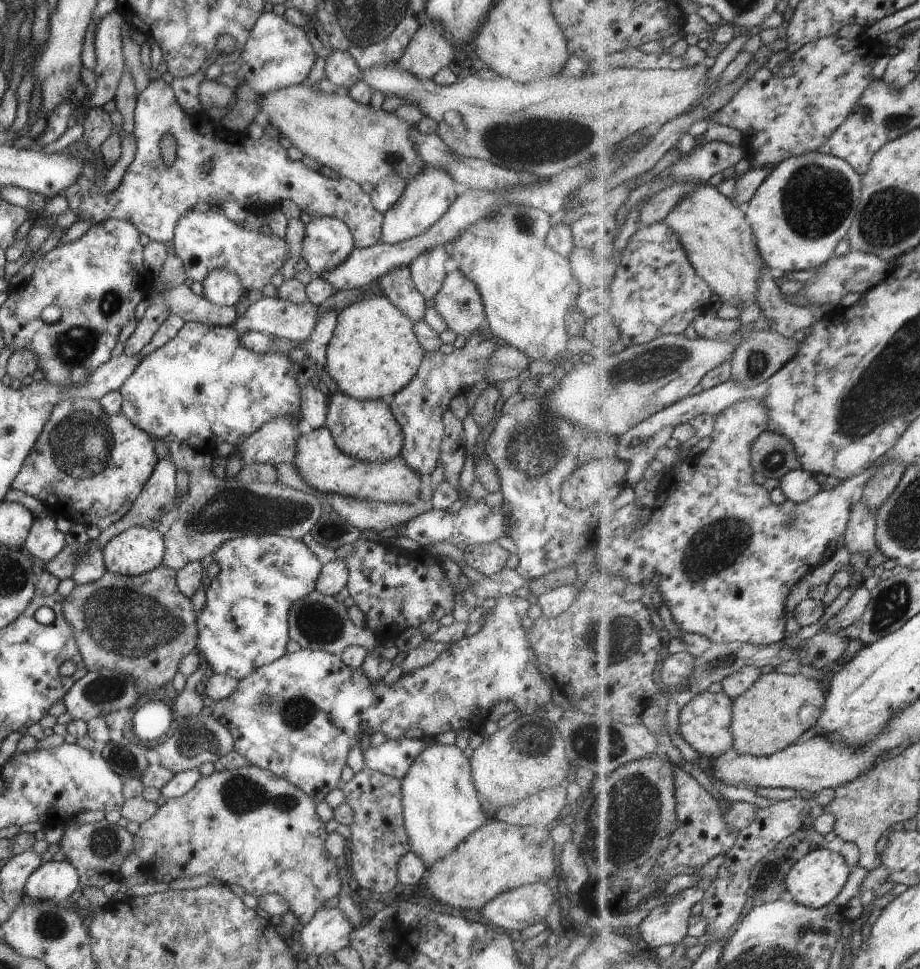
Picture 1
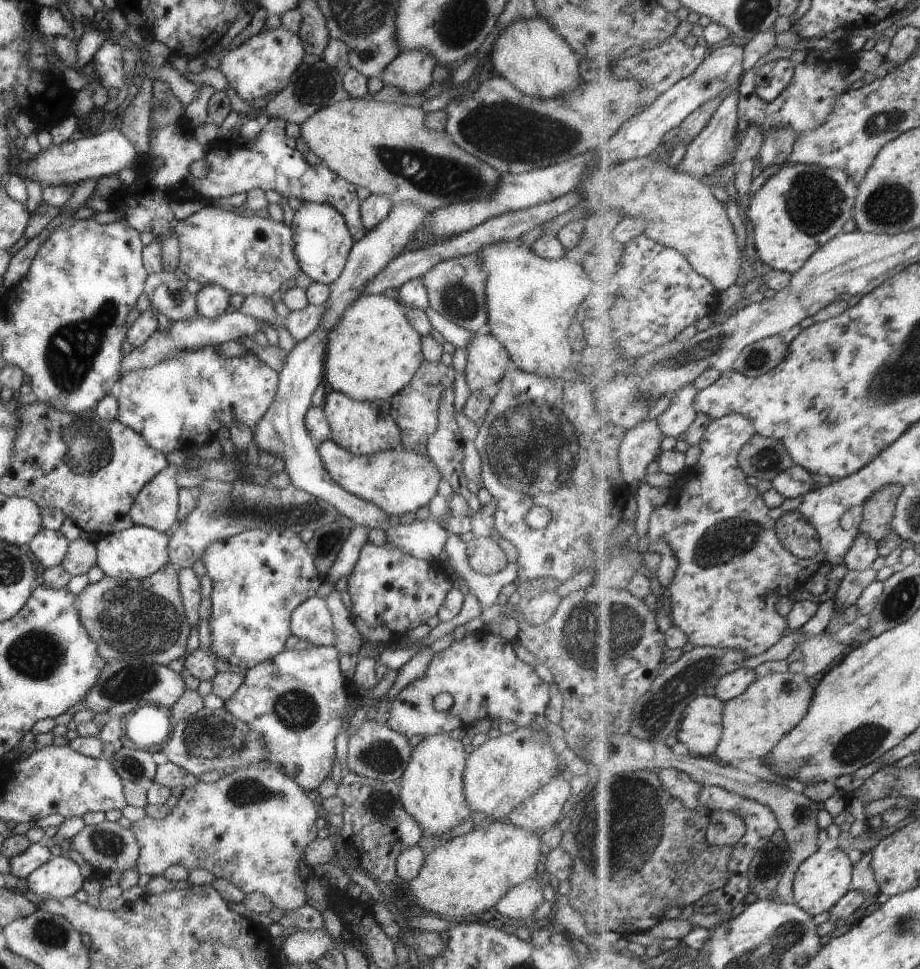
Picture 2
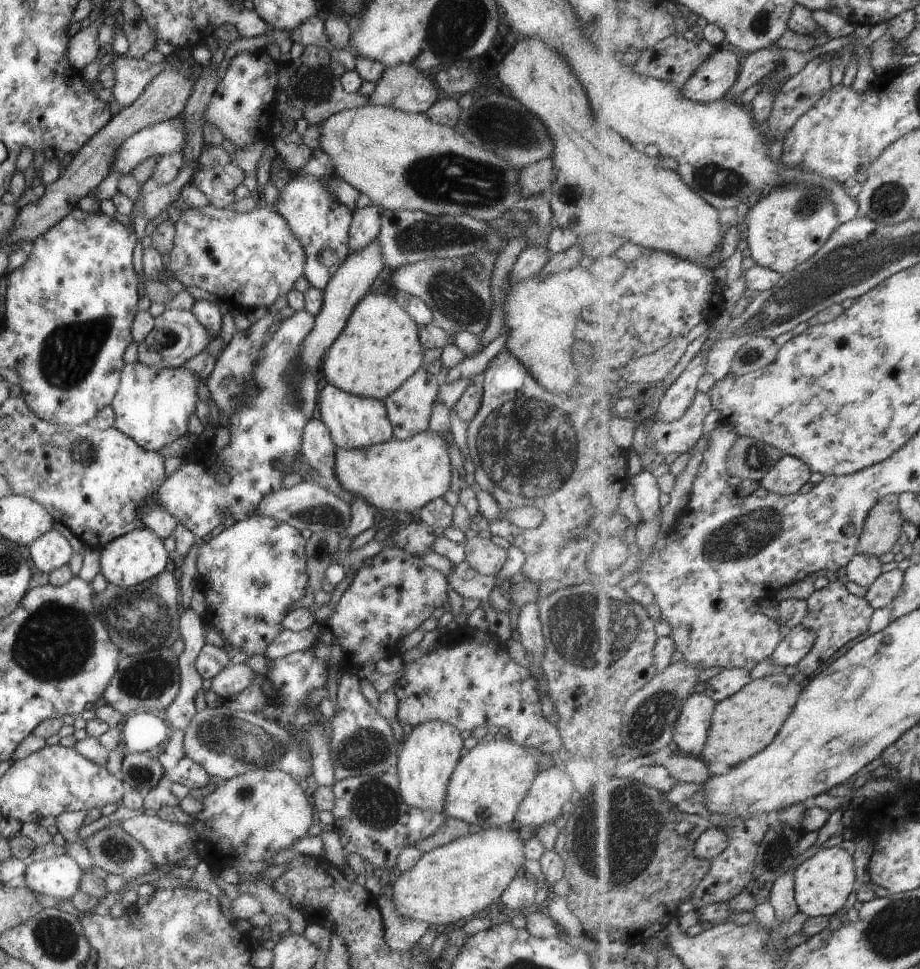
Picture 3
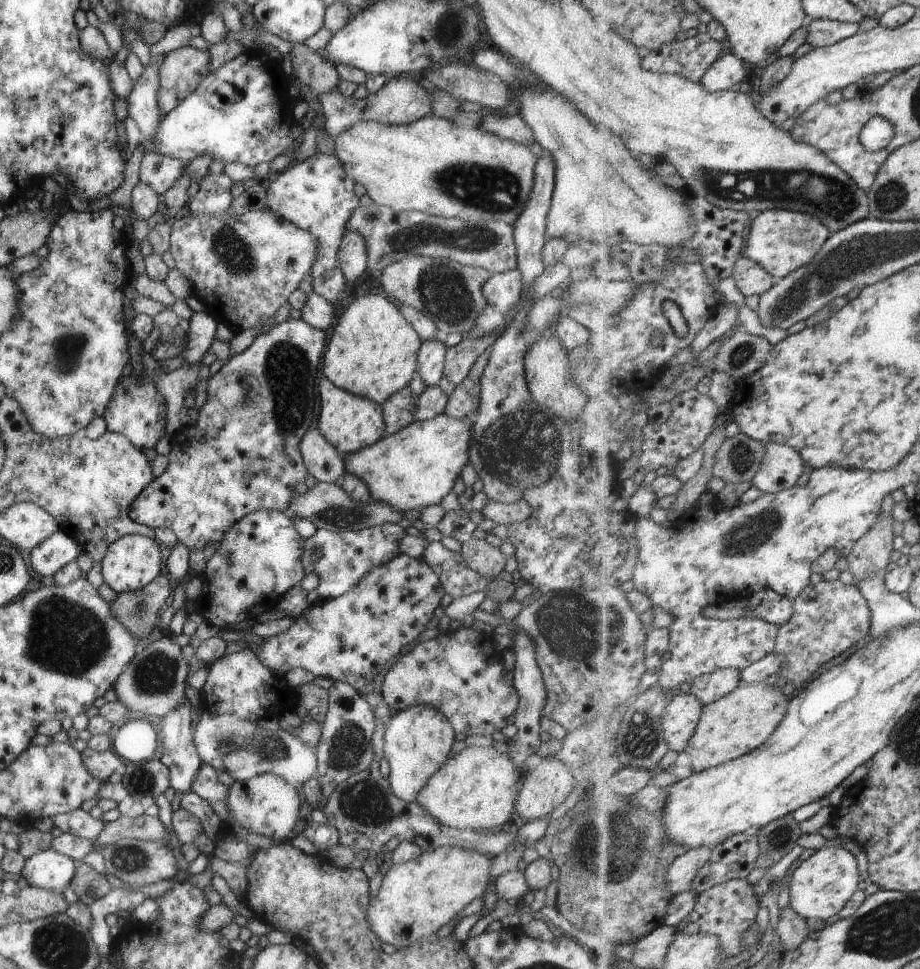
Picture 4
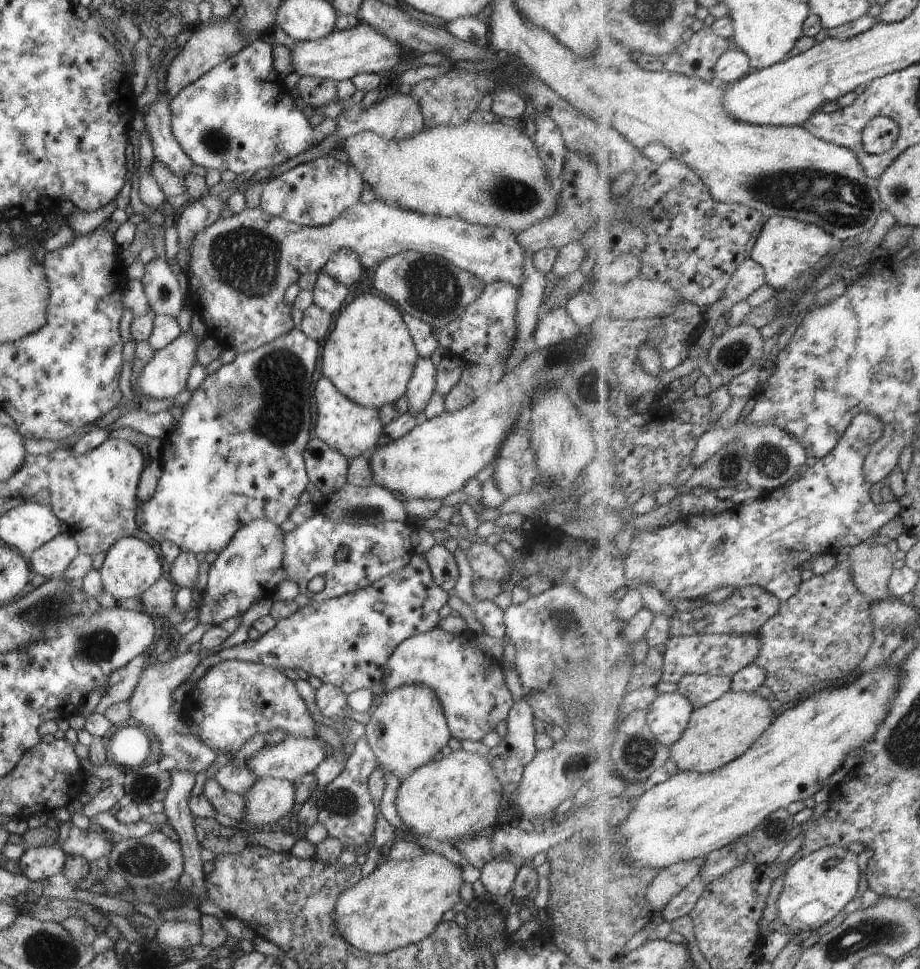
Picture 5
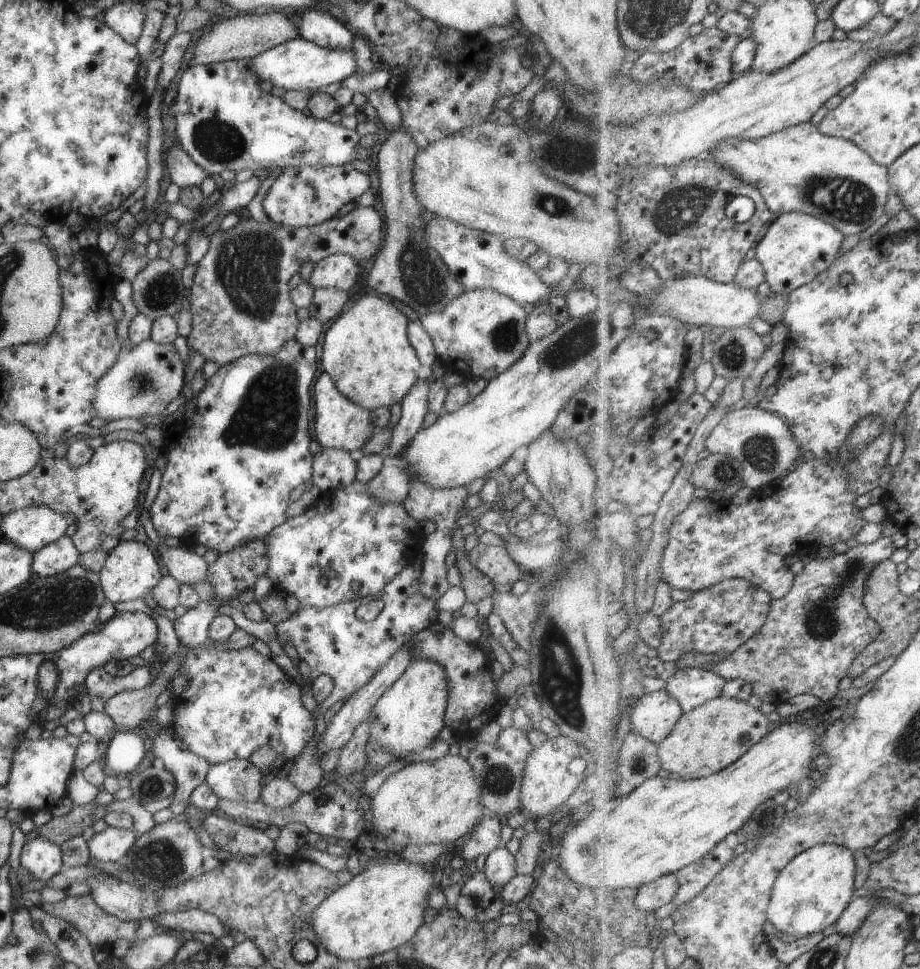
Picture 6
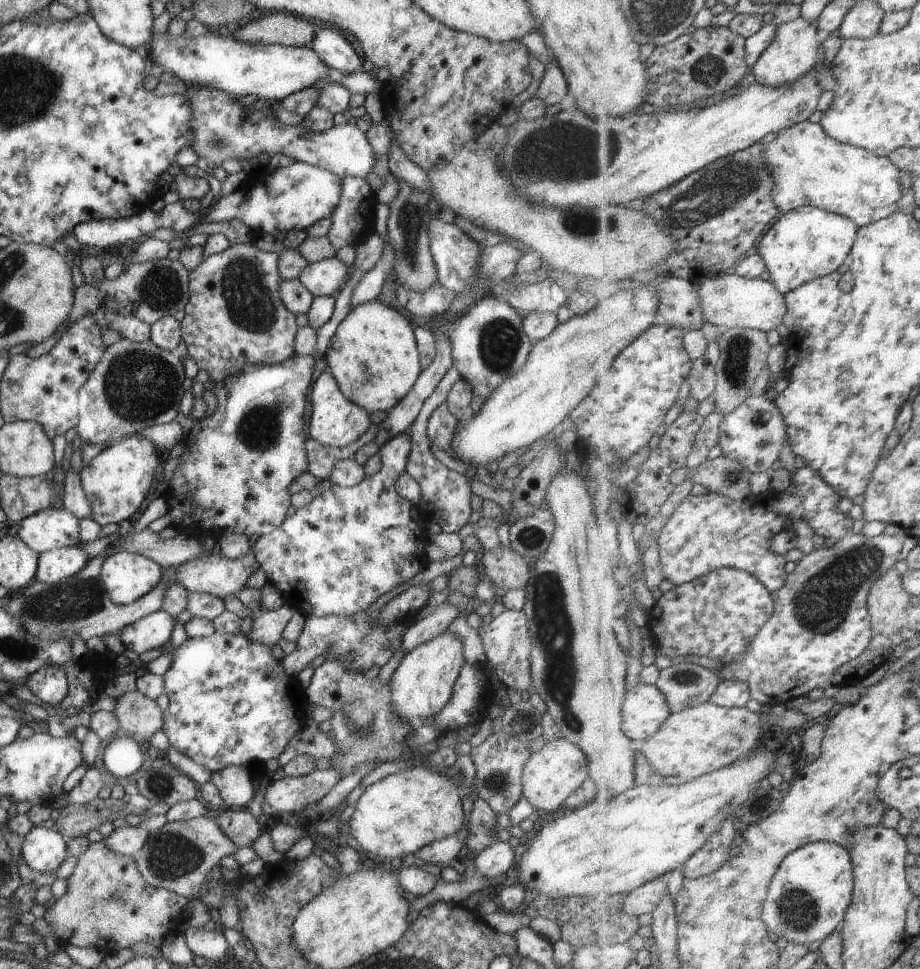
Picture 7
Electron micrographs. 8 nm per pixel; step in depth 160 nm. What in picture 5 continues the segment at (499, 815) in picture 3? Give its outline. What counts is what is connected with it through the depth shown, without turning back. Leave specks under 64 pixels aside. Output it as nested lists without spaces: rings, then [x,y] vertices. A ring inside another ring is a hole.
[[[459,749],[441,760],[431,760],[399,780],[396,811],[403,824],[421,836],[445,841],[475,836],[491,828],[498,815],[502,786],[483,755]]]

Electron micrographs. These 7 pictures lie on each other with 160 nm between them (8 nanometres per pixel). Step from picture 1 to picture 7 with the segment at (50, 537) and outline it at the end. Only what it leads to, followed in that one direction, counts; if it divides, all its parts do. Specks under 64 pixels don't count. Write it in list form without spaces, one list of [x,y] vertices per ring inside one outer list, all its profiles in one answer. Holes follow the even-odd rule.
[[[72,545],[41,553],[34,579],[51,585],[82,569],[89,558],[76,547]]]

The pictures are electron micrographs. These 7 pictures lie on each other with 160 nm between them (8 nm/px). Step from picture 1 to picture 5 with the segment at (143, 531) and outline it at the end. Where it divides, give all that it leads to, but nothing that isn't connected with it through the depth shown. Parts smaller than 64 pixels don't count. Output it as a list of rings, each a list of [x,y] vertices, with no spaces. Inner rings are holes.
[[[119,537],[105,551],[99,574],[102,590],[109,592],[115,599],[128,599],[139,597],[160,577],[161,565],[149,544],[136,537]]]

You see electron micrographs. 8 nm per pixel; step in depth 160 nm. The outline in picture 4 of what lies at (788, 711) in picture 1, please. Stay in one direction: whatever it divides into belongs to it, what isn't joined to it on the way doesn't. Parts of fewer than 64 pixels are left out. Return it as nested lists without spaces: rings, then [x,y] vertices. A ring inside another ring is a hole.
[[[767,681],[741,684],[725,698],[704,705],[700,726],[696,728],[687,751],[689,762],[695,772],[727,764],[739,757],[756,751],[772,738],[777,727],[788,714],[789,698]]]

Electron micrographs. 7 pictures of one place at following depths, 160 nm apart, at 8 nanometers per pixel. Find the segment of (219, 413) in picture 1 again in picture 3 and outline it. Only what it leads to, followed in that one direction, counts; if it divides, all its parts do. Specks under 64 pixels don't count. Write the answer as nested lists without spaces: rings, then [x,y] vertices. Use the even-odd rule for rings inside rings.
[[[134,361],[125,363],[112,401],[113,427],[126,434],[145,450],[157,452],[165,444],[177,440],[187,431],[187,420],[200,395],[204,395],[205,380],[185,367],[156,369]]]

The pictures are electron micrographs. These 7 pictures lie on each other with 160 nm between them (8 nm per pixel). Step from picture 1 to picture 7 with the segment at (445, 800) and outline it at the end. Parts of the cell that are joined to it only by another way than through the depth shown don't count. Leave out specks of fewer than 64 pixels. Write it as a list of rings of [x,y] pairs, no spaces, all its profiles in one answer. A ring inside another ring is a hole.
[[[447,630],[426,643],[417,645],[403,656],[388,680],[390,704],[398,718],[405,723],[414,723],[437,714],[451,696],[463,661],[461,642]]]

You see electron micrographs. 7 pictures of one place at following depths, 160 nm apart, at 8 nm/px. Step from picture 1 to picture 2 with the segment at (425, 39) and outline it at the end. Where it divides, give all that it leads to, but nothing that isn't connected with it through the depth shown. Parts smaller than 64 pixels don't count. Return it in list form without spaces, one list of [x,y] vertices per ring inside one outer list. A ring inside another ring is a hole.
[[[409,49],[398,55],[382,70],[379,79],[405,94],[421,94],[432,83],[432,70],[437,64],[425,49]]]

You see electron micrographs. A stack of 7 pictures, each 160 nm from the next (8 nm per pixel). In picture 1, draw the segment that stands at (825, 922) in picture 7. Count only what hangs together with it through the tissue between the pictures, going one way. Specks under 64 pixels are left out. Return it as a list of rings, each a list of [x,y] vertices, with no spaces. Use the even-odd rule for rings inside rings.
[[[818,847],[808,852],[789,869],[786,885],[794,896],[793,900],[809,908],[820,909],[831,904],[841,894],[851,870],[848,860],[845,860],[841,853],[836,853],[831,848]]]

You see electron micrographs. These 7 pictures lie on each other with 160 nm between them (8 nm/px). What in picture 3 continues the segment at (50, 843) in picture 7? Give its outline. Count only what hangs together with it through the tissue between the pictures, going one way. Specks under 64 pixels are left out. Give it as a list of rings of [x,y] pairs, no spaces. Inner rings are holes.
[[[57,855],[26,865],[20,885],[37,895],[53,896],[65,901],[77,892],[82,873],[72,857]]]

